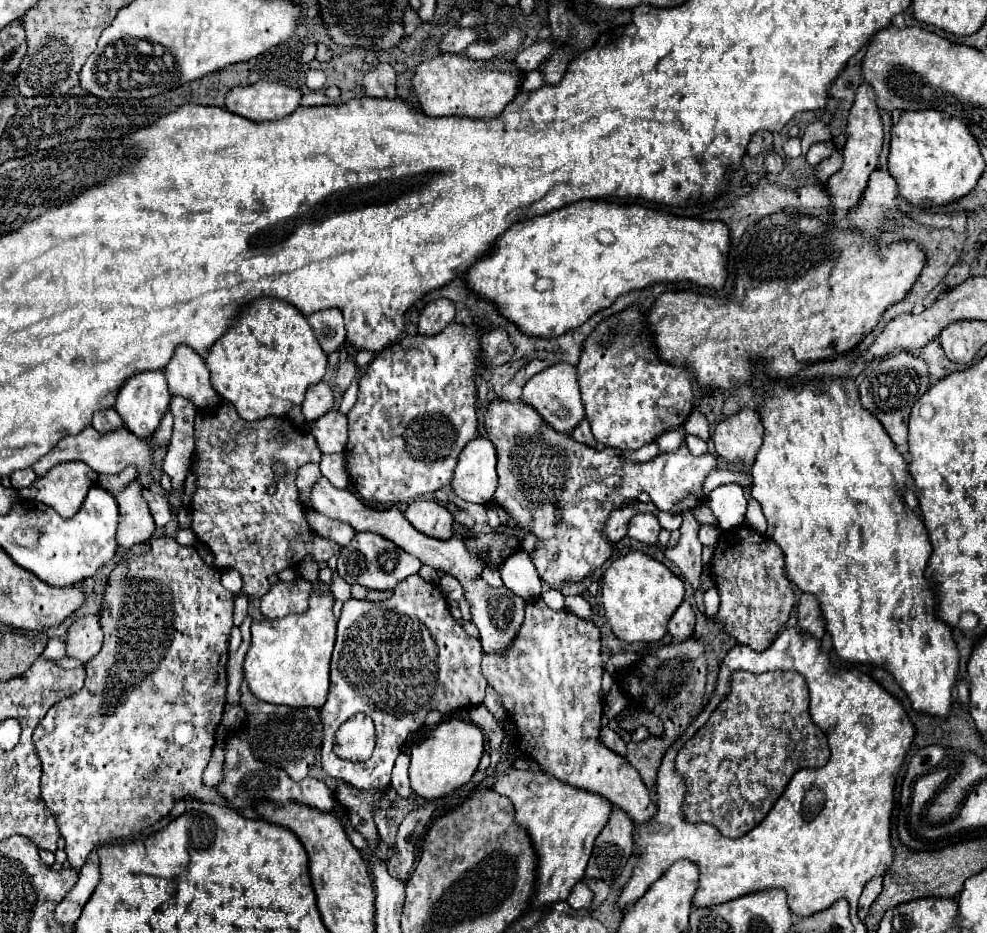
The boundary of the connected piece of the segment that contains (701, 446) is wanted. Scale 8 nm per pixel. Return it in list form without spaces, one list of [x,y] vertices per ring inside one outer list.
[[[686,436],[686,446],[688,446],[688,450],[692,452],[692,454],[706,454],[708,452],[708,444],[706,444],[706,440],[702,440],[702,438],[698,438],[698,436]]]

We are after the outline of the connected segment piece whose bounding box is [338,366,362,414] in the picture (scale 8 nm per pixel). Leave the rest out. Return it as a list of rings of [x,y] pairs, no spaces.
[[[356,366],[356,376],[354,376],[354,380],[352,380],[352,384],[350,384],[350,388],[344,392],[344,396],[342,396],[342,404],[340,404],[340,408],[338,408],[338,412],[340,414],[348,414],[350,410],[352,410],[352,406],[356,404],[356,398],[358,398],[358,382],[360,382],[360,376],[362,376],[362,372],[360,372],[360,368]]]

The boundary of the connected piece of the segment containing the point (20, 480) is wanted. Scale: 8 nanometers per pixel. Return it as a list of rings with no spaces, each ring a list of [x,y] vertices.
[[[32,468],[16,470],[16,472],[10,476],[10,480],[12,480],[12,486],[14,486],[14,488],[26,488],[26,486],[30,486],[30,484],[36,480],[36,472],[34,472]]]

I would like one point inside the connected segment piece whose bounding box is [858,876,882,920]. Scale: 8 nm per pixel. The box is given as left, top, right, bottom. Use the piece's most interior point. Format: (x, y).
(874, 887)

